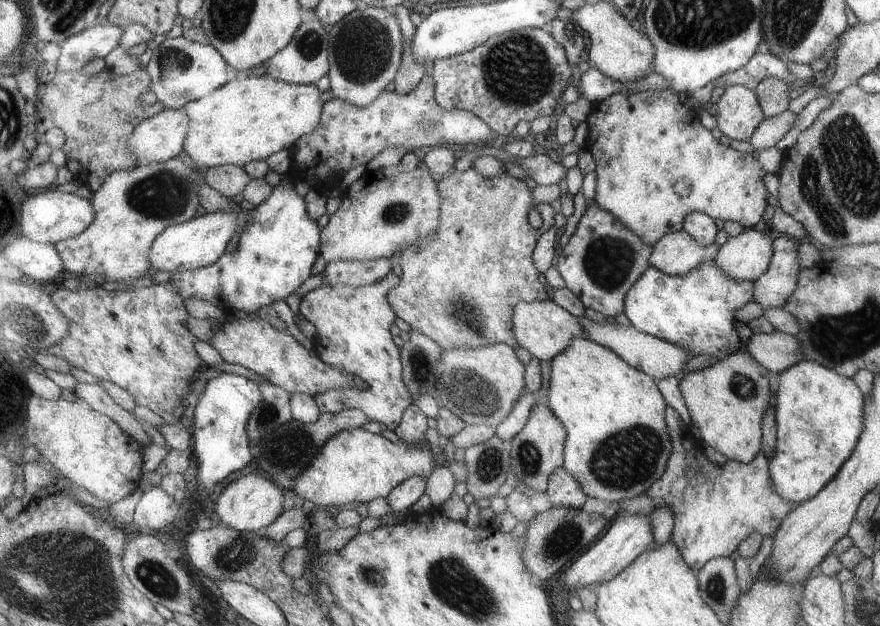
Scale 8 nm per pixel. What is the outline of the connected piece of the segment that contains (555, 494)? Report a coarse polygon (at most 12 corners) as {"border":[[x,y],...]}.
{"border":[[565,466],[555,470],[549,500],[555,508],[583,508],[583,484]]}

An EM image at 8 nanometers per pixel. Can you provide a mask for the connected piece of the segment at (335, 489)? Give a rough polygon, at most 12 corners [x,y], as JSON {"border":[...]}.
{"border":[[335,434],[295,480],[313,508],[389,498],[435,468],[433,446]]}

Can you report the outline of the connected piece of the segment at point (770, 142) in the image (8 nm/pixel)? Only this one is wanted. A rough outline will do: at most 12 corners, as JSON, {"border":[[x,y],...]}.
{"border":[[797,114],[765,116],[749,142],[757,152],[777,142],[801,122]]}

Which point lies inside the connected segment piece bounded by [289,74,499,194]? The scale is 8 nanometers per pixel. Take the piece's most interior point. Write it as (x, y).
(350, 136)

